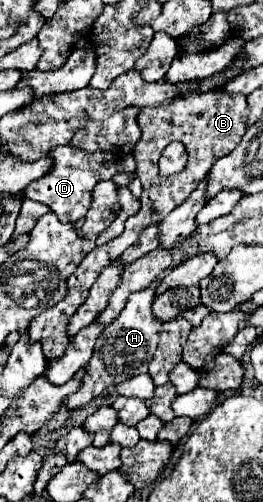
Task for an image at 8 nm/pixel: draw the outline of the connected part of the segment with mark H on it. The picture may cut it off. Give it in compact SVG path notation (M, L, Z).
M170 265L168 269L164 269L152 283L150 287L136 291L128 297L126 307L122 309L122 313L102 331L102 335L98 337L98 343L94 347L92 359L86 365L86 373L82 377L82 385L80 389L70 395L64 403L62 409L76 409L80 405L86 405L92 397L102 395L102 391L110 385L118 385L120 381L126 381L138 373L148 373L148 363L154 357L154 351L158 347L158 337L160 337L160 329L162 329L162 319L156 319L152 313L152 299L156 295L156 287L160 285L160 281L166 277L166 273L170 273L174 267L178 265Z

